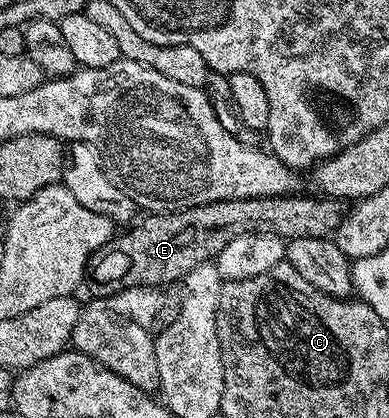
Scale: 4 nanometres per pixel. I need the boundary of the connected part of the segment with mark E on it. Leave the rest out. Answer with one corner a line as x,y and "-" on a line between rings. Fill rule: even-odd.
291,195
289,197
253,197
252,199
234,199
234,200
218,200
216,203
201,204
200,207
192,207
185,209
182,212
172,213
151,213
143,216
141,219
133,224
130,231
122,234
117,234
113,240
106,244
102,248
98,248
97,251
90,256
89,263
87,265
87,273
84,281
86,287
89,287
91,296
94,297
107,297
110,294
118,293
120,290
127,289
132,286
152,286
154,288
165,287
169,284
175,284
185,280
186,275
189,271
192,271
194,267
203,265
205,262
215,260
224,249
225,244
232,242
237,236
259,233
260,235
276,235
285,239
287,242
295,241
296,239
310,239
312,237
324,237
329,238
331,235
337,233
342,218
344,216
344,208
342,209
343,202
338,199
317,199
313,201
312,198
306,197
301,201
301,196

